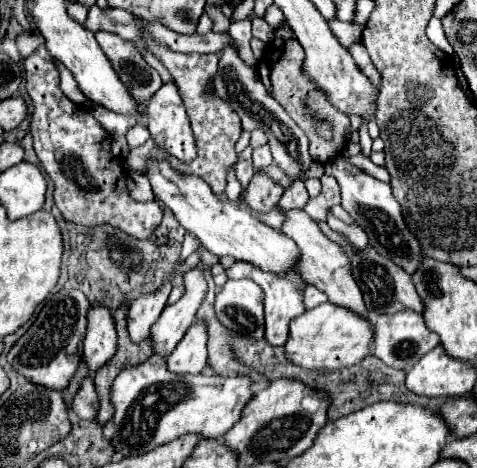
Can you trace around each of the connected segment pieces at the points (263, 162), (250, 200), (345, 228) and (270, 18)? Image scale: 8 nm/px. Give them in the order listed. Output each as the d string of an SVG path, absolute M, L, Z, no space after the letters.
M268 144L254 148L252 160L254 160L254 168L256 168L256 170L258 170L258 168L266 168L266 166L270 166L270 164L272 164L272 154L270 154Z
M254 172L250 186L244 194L244 200L256 212L270 212L278 204L282 194L284 188L276 180L272 180L266 172Z
M334 216L328 218L328 226L330 226L334 232L342 234L350 244L354 244L354 246L358 246L358 248L364 248L364 246L368 244L368 236L366 236L366 232L364 232L360 226L346 224L346 222L342 222L342 220L334 218Z
M270 6L264 20L272 26L272 28L280 28L280 24L286 24L286 16L278 6Z

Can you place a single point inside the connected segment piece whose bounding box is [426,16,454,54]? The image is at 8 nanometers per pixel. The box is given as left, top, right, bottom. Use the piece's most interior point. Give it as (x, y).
(435, 33)

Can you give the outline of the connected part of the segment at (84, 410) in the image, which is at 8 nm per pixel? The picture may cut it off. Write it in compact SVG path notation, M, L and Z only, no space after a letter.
M88 376L88 378L84 378L78 394L74 396L72 412L74 412L74 416L80 418L80 420L96 420L98 406L100 406L100 400L98 400L98 396L96 396L94 378Z

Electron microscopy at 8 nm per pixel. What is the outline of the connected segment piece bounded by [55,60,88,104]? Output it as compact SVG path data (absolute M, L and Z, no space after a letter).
M55 60L59 71L60 88L62 92L75 104L82 104L88 99L82 94L71 72L59 61Z

